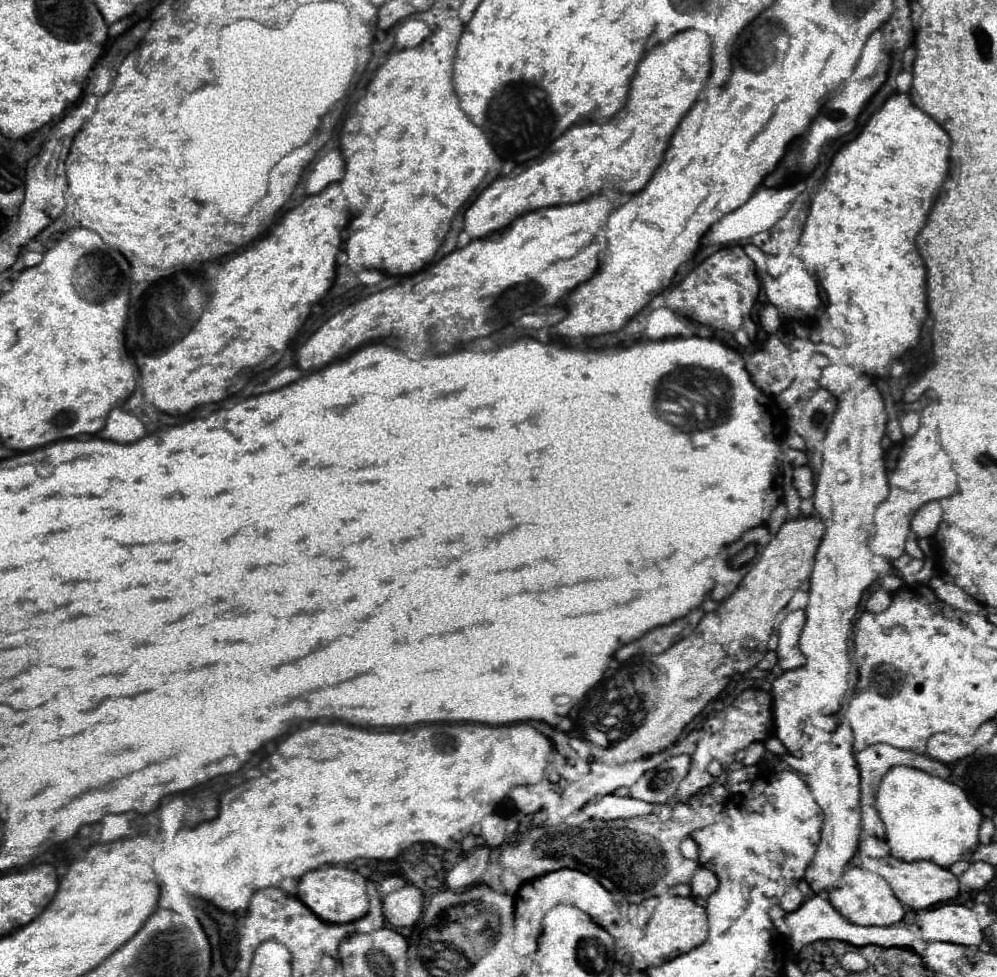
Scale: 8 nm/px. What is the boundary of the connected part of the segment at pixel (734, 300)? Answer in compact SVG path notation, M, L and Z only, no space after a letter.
M741 246L721 248L701 264L697 264L685 278L669 292L667 304L681 314L693 314L699 320L723 320L731 326L743 326L749 336L755 336L755 322L749 318L759 294L759 281L754 263Z

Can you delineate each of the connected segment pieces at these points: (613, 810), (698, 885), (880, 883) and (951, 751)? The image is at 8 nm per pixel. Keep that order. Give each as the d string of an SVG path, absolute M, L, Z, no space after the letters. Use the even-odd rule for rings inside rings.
M605 796L599 802L587 804L583 808L591 818L597 820L613 820L613 818L635 818L635 816L645 816L653 810L653 806L635 800L635 798L619 798L619 796Z
M697 868L691 882L691 898L707 898L717 888L717 878L705 868Z
M851 866L845 870L841 888L829 890L829 900L849 922L861 924L861 926L891 926L891 924L903 922L907 916L905 906L897 900L897 896L893 894L893 890L887 884L887 880L883 880L879 874L859 868L859 866Z
M935 734L927 742L927 754L945 764L951 764L973 752L975 752L975 746L957 734Z

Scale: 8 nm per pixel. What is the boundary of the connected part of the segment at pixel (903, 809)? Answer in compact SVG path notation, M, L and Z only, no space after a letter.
M893 766L879 784L879 790L875 794L875 810L879 818L885 824L885 840L891 848L891 856L903 862L919 862L929 860L943 868L949 868L957 860L969 860L973 856L973 850L979 846L979 826L981 826L981 814L979 810L967 800L963 790L947 780L941 780L937 776L931 776L923 770L911 768L911 766Z

